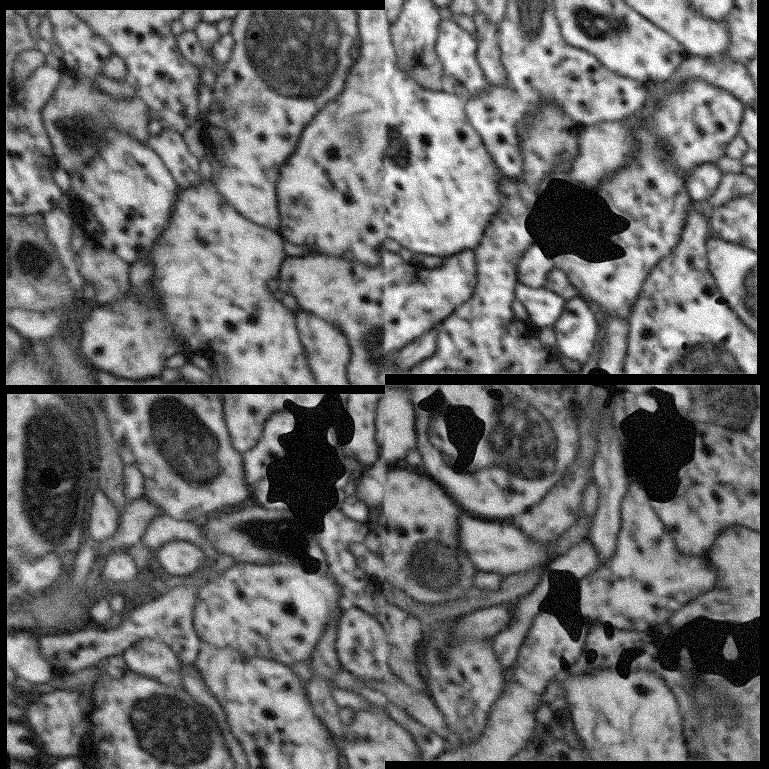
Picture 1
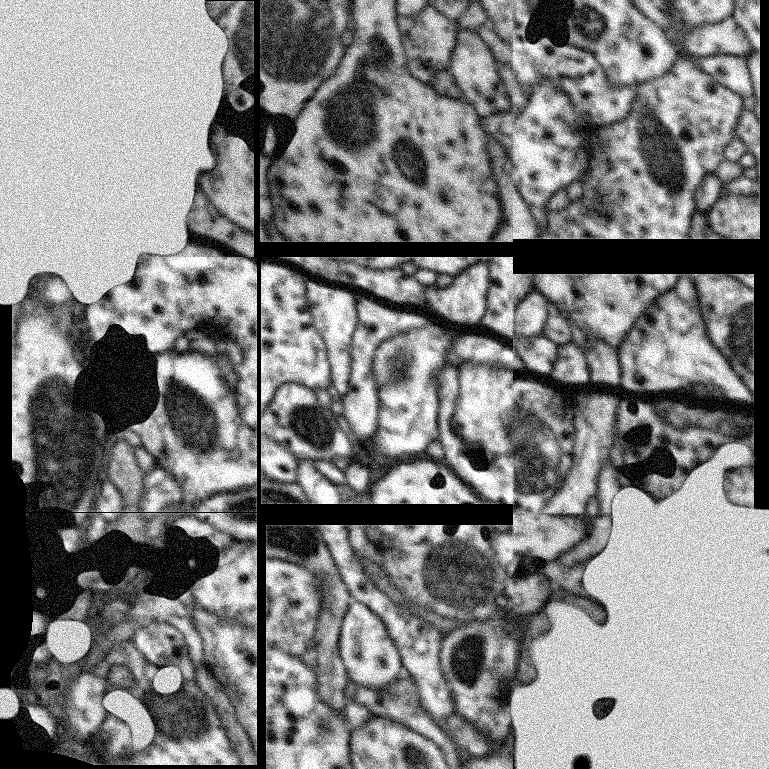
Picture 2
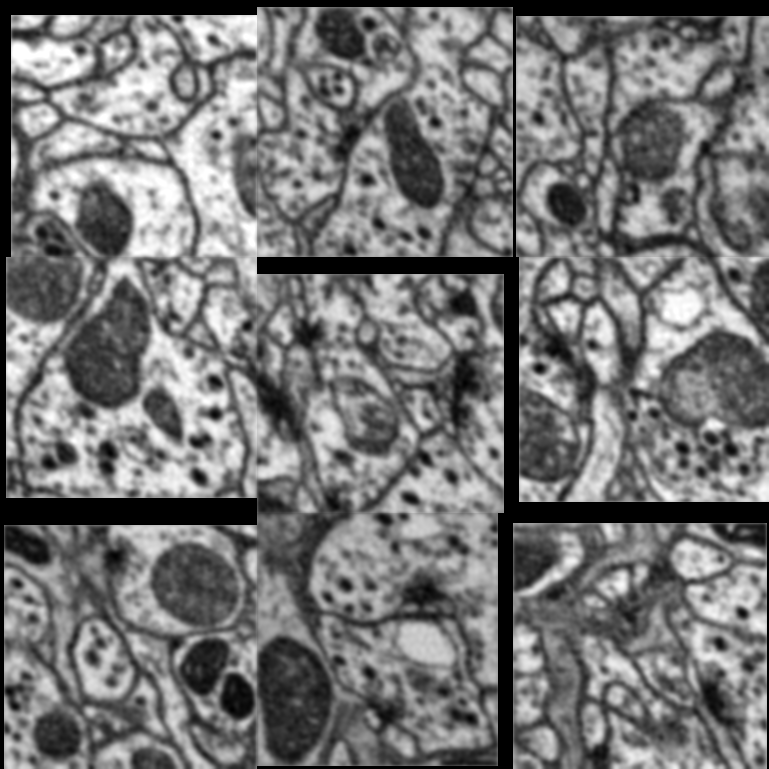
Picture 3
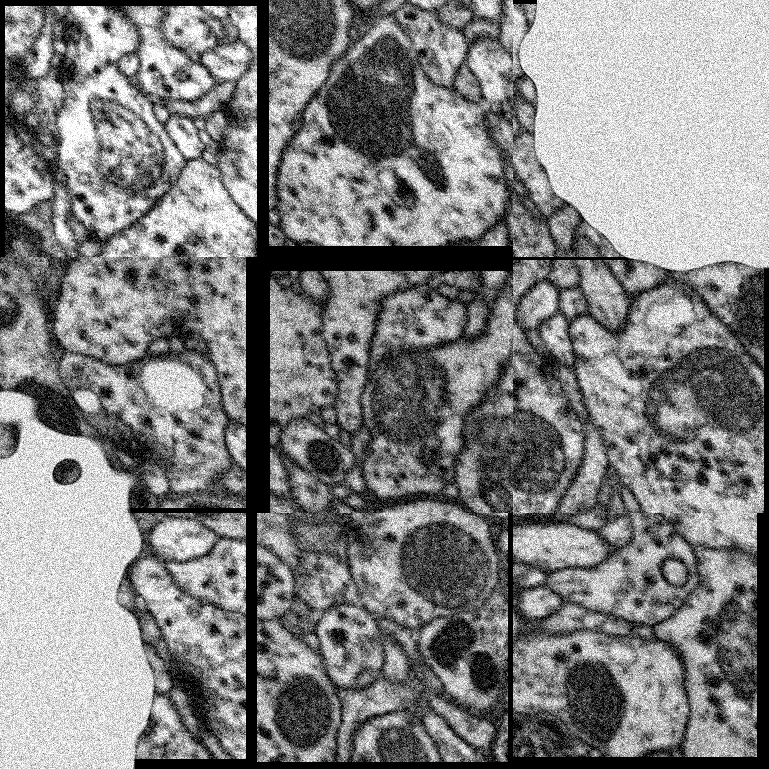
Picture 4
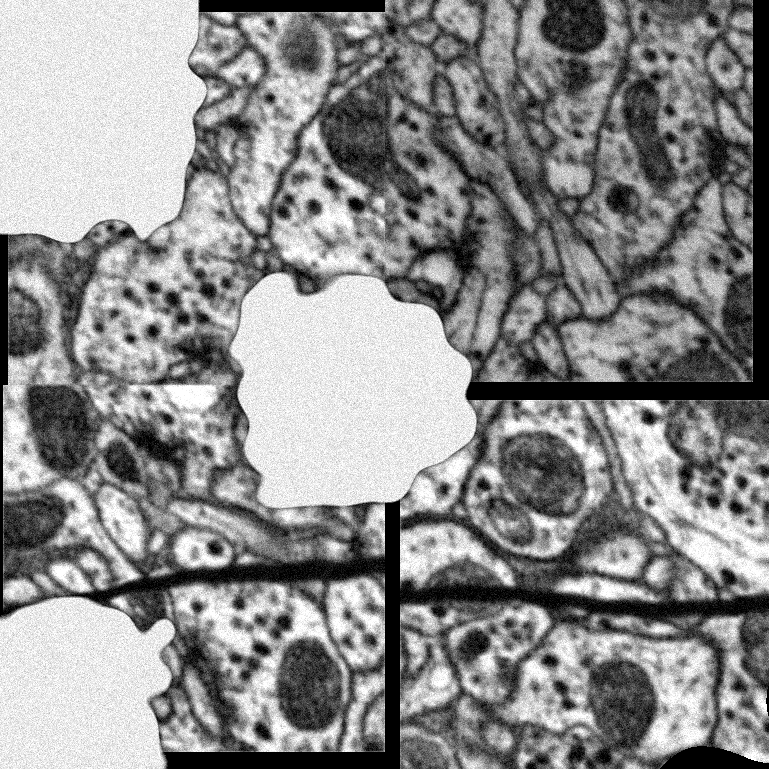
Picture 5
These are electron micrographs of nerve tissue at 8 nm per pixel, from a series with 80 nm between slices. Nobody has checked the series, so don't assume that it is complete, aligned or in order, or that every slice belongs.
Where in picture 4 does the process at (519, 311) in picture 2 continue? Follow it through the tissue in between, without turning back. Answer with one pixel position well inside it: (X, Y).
(541, 303)

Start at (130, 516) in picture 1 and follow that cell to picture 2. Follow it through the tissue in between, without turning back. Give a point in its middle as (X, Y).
(162, 488)

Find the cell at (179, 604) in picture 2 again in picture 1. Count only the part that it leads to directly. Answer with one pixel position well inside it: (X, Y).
(171, 619)

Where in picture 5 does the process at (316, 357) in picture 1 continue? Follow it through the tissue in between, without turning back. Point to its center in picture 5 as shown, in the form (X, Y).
(374, 136)

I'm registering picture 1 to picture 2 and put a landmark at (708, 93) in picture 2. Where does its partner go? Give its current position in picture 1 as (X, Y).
(707, 91)

